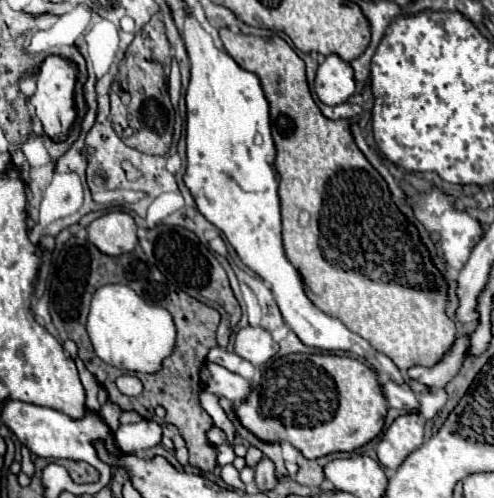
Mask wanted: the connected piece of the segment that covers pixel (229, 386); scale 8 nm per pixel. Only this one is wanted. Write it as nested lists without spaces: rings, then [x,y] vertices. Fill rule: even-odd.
[[[205,361],[201,367],[201,383],[209,393],[235,399],[237,403],[243,401],[251,389],[251,381],[243,379],[241,375],[233,375],[233,371],[209,361]]]

